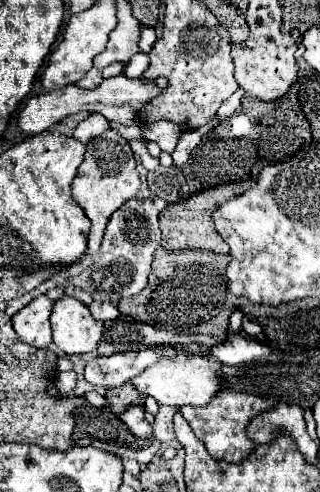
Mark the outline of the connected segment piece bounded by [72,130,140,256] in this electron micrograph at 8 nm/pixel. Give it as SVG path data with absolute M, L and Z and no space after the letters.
M110 130L102 136L96 136L88 142L84 162L78 168L78 176L72 184L72 198L74 202L86 212L86 216L92 222L90 236L88 236L88 248L86 256L92 256L98 252L106 224L110 216L130 198L138 196L140 192L140 176L136 170L136 162L132 156L132 148L126 138L120 136L120 132Z

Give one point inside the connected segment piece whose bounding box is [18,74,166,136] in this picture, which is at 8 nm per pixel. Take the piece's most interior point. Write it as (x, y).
(118, 98)

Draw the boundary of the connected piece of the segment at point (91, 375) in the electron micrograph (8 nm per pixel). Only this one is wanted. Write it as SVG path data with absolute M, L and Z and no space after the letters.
M144 346L136 352L98 356L86 364L84 378L94 386L116 388L136 378L146 366L152 366L158 356L160 346Z

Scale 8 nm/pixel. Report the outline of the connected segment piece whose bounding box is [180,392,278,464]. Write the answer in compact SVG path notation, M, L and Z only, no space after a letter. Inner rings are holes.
M220 392L206 408L190 408L190 406L186 406L186 408L180 408L180 412L186 418L186 422L190 424L192 432L196 434L196 438L206 446L208 454L214 460L224 460L224 462L230 462L230 464L240 464L256 448L254 440L248 436L248 426L252 424L252 420L258 414L268 412L276 404L278 404L278 400L260 398L260 396L254 396L254 394Z

